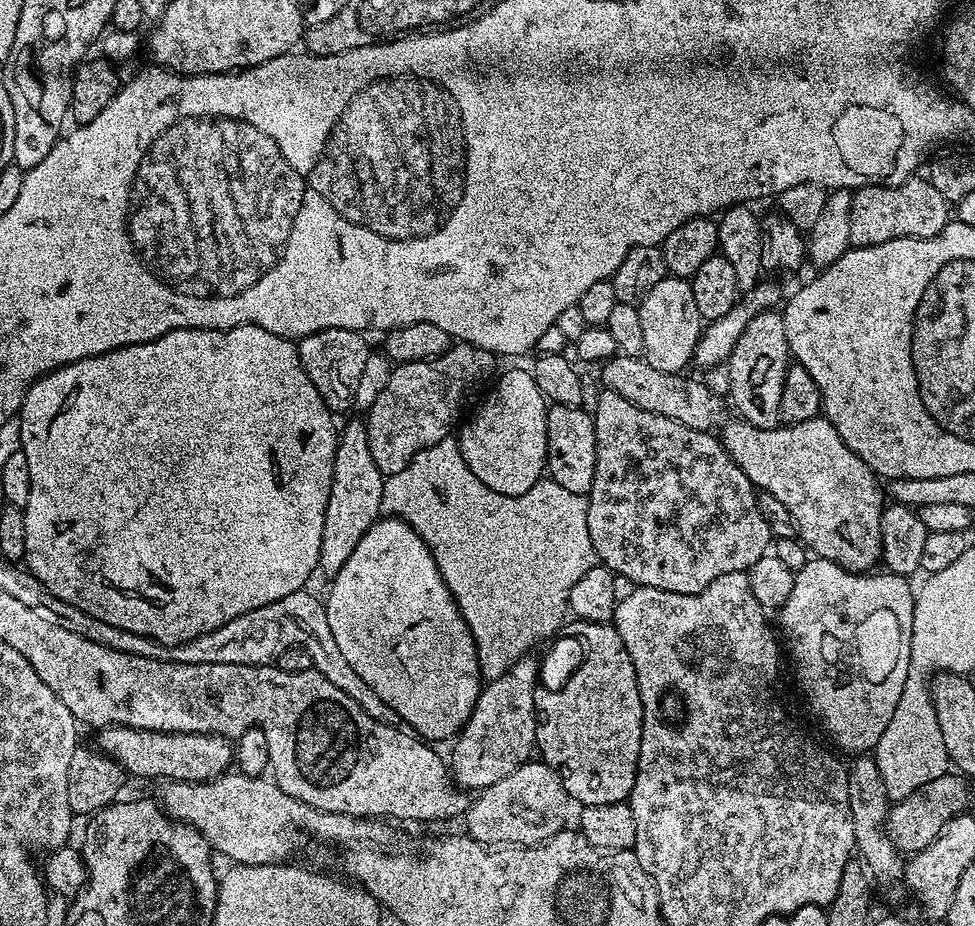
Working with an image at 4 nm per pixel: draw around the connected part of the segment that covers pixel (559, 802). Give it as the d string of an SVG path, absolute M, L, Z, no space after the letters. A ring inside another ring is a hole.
M529 762L522 765L514 774L506 774L502 782L494 782L494 786L483 789L480 796L471 801L468 811L462 817L467 835L479 844L489 846L519 846L522 848L532 848L535 844L545 844L552 836L565 831L564 819L568 816L568 804L570 797L564 791L562 782L553 768L543 762Z

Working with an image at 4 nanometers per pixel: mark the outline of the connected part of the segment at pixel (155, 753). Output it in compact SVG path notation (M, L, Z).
M117 724L109 728L99 729L98 736L100 736L99 751L114 762L118 762L129 777L141 776L144 780L156 780L155 782L217 780L229 771L234 760L233 745L222 736L151 732L150 730L138 730Z

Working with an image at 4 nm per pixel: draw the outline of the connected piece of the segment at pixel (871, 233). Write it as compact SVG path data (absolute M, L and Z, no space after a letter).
M909 178L900 184L867 184L865 188L858 188L852 192L850 206L850 238L849 242L857 248L878 246L882 242L890 242L898 238L912 236L915 240L925 240L936 236L950 222L950 204L934 190L934 186L926 178Z

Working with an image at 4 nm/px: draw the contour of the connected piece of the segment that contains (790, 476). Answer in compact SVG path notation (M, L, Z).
M823 415L810 418L810 422L798 422L779 428L755 428L739 418L730 420L719 429L720 443L744 471L746 478L750 478L753 486L760 492L774 494L774 498L778 498L778 502L790 510L796 536L809 553L813 557L834 562L847 572L871 573L882 560L882 520L886 496L876 473L870 466L866 466L866 462L862 462L862 458L858 458L858 454L854 454L854 450L850 450L850 446L846 446L846 442L842 442L842 434L834 430L832 423Z

